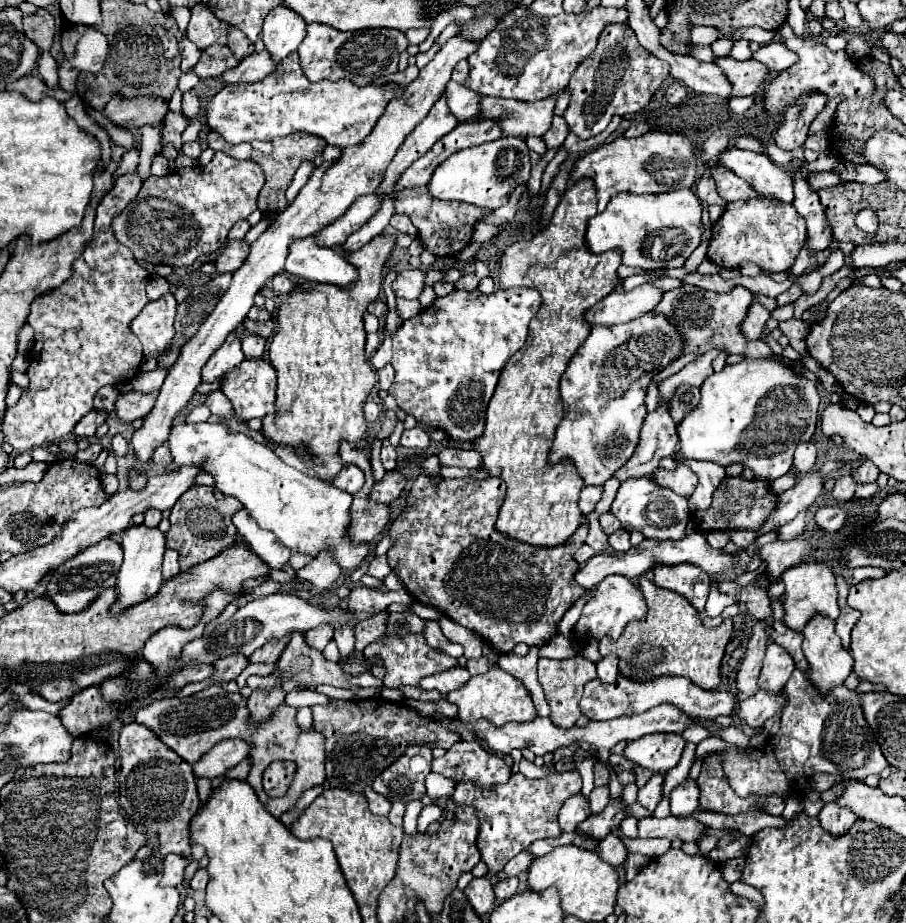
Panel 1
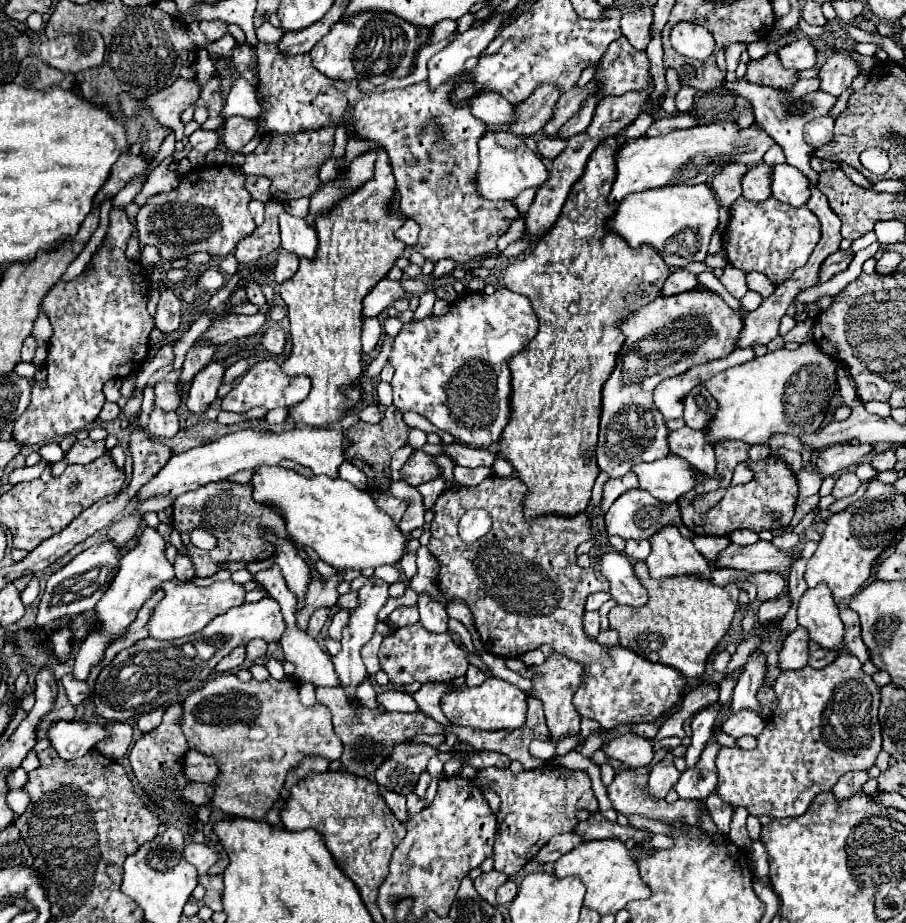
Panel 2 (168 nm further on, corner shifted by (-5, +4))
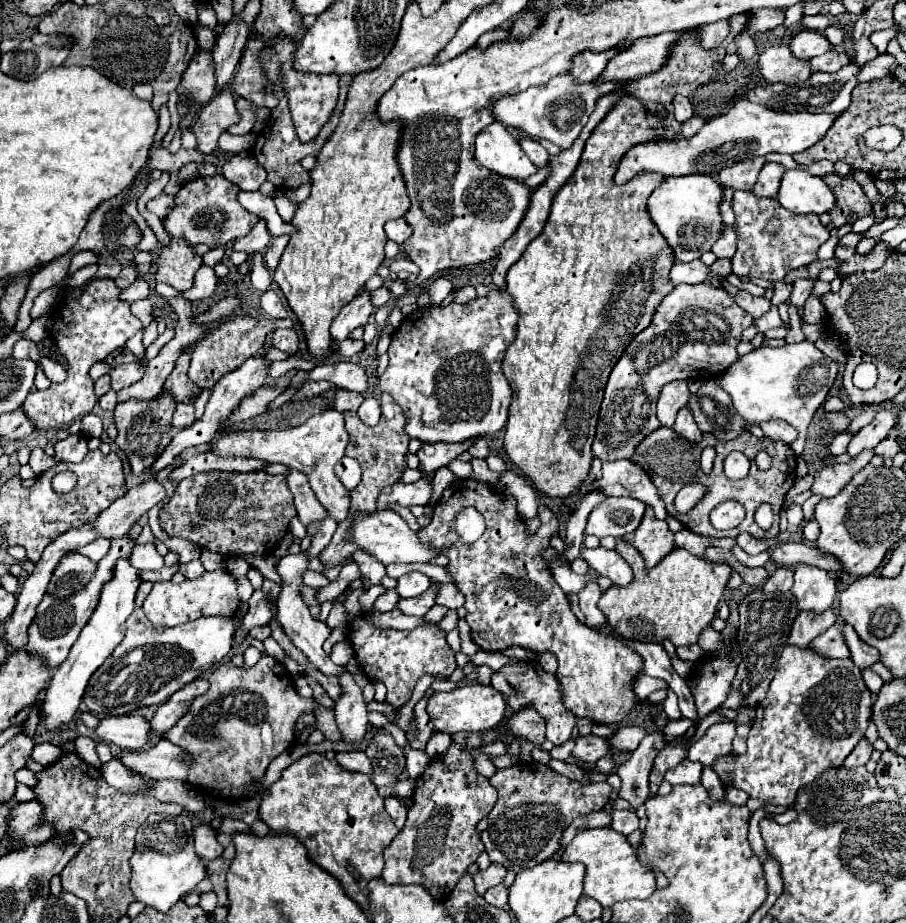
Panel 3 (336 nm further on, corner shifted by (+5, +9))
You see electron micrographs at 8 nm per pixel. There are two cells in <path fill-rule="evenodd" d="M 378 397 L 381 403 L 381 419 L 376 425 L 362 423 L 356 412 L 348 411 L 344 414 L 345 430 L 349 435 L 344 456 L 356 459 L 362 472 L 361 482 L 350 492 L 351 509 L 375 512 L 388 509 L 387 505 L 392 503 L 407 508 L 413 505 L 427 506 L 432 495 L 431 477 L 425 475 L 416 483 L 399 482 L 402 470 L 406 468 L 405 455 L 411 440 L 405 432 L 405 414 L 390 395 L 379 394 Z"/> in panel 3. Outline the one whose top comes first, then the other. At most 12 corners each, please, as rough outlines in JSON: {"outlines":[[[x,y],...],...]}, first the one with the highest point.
{"outlines":[[[379,394],[381,419],[344,414],[344,456],[356,459],[361,482],[353,510],[375,512],[377,496],[406,468],[411,437],[405,414]],[[431,477],[388,485],[377,496],[376,510],[392,503],[427,506]]]}

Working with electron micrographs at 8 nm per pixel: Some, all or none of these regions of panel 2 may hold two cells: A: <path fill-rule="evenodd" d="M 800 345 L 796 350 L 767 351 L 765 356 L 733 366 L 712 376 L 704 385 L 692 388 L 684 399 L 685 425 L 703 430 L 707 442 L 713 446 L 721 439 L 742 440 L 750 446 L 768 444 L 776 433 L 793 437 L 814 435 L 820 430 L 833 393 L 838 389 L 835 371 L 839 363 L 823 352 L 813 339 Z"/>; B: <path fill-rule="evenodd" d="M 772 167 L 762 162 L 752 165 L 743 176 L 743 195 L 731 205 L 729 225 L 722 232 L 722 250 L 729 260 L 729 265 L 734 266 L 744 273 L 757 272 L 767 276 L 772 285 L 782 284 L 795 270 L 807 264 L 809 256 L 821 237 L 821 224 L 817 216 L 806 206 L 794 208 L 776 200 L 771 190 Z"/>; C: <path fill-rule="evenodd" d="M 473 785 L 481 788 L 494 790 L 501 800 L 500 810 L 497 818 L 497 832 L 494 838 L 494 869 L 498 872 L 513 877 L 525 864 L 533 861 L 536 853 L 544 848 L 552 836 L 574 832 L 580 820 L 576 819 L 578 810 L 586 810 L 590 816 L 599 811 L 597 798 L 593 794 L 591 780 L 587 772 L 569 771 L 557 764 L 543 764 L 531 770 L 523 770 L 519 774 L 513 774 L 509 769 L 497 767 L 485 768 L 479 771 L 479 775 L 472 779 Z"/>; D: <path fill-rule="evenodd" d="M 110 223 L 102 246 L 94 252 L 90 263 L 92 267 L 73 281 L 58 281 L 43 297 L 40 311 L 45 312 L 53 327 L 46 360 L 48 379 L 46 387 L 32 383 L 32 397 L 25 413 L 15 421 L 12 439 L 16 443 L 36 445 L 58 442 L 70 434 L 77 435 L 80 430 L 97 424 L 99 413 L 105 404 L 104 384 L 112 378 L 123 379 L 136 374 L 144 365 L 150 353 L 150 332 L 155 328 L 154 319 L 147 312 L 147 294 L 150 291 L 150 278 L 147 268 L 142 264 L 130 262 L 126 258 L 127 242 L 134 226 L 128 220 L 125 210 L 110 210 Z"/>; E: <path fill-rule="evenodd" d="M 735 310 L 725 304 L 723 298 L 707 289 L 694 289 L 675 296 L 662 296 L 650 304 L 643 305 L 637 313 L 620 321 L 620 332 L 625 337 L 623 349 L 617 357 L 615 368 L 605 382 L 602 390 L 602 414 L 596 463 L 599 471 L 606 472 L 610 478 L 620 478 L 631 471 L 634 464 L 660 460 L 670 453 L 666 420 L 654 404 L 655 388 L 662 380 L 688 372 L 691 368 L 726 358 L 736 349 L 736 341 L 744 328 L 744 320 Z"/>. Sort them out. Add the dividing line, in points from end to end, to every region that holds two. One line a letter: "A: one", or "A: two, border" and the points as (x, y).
A: two, border (703, 385), (708, 388), (709, 393), (717, 404), (715, 415), (710, 420), (705, 431)
B: two, border (772, 195), (762, 201), (753, 201), (742, 197)
C: one
D: one
E: one

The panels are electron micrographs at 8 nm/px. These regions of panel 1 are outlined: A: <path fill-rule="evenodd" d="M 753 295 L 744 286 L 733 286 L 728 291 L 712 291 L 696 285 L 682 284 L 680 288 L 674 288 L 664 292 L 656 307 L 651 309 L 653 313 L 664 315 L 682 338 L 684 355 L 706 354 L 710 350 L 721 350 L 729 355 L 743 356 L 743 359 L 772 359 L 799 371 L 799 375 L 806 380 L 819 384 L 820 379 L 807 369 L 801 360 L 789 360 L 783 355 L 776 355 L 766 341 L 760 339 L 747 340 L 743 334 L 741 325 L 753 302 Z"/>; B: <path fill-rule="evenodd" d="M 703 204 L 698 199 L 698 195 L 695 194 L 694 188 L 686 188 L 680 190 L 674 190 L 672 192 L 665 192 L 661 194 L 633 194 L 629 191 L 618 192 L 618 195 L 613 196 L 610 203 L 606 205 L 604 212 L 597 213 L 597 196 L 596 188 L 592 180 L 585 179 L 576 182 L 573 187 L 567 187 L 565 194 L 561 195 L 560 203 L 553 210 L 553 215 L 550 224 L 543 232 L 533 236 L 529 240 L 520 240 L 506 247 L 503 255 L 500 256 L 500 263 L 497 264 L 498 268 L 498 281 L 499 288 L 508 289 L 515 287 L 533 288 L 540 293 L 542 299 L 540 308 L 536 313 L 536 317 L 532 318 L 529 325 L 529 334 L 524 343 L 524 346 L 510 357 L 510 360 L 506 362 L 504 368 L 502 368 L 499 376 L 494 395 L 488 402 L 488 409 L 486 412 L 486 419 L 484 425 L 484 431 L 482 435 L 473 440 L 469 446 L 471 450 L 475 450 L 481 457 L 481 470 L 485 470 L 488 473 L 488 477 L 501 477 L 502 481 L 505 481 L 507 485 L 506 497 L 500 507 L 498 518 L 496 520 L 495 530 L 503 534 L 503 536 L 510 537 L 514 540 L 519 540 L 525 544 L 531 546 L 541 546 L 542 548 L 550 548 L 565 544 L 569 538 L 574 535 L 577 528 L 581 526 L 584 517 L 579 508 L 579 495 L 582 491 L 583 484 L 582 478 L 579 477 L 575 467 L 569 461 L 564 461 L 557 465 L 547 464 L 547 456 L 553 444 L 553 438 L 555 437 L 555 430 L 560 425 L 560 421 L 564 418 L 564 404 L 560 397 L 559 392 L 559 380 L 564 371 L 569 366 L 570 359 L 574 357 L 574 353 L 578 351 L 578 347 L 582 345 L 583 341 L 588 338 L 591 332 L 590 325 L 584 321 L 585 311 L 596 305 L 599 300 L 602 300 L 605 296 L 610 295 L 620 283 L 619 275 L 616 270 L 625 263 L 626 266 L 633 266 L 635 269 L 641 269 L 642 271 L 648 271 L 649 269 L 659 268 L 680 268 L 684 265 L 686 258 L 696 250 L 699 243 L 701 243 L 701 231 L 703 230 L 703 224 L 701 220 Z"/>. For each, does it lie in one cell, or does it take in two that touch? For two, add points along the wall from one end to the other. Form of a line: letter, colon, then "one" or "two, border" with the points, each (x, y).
A: one
B: two, border (596, 212), (586, 224), (584, 243), (593, 253), (616, 248), (624, 262)

